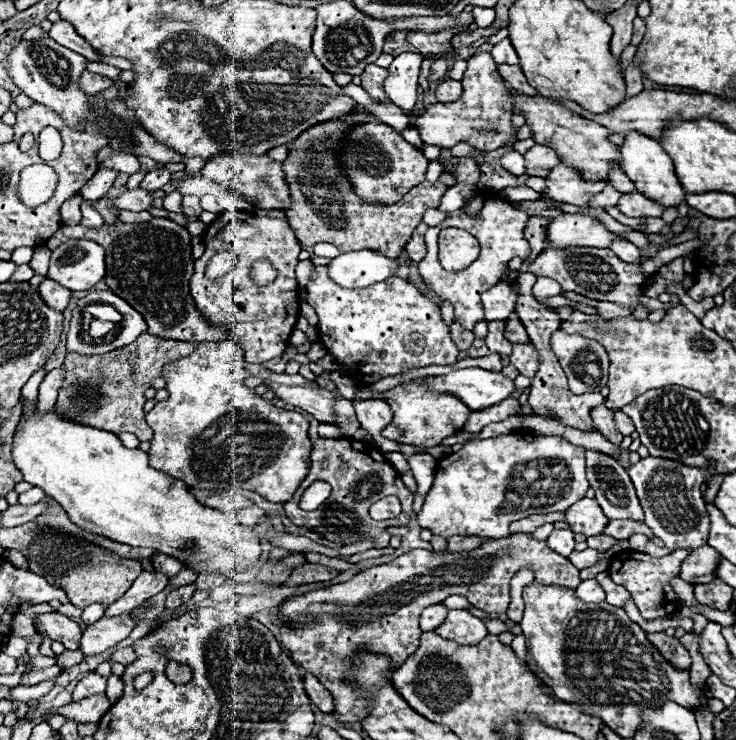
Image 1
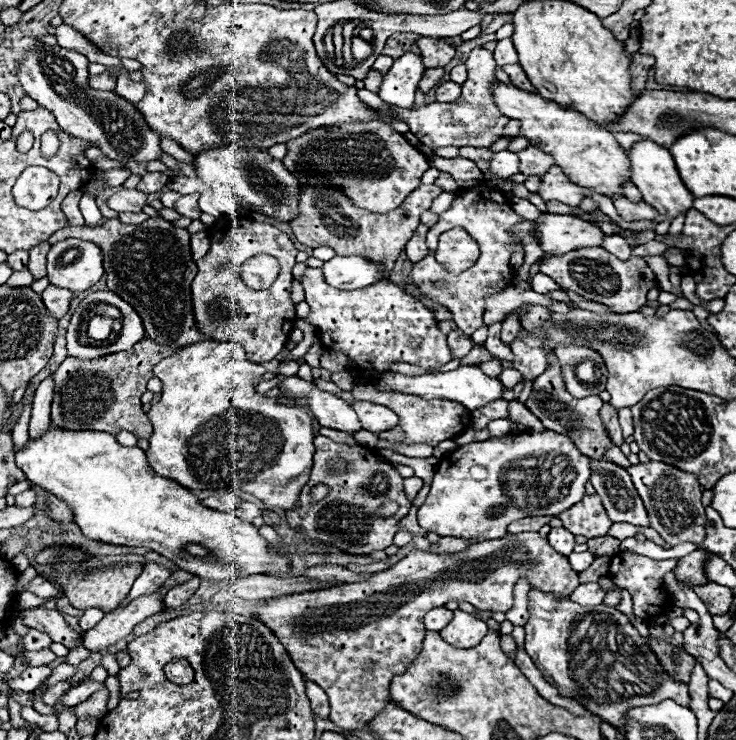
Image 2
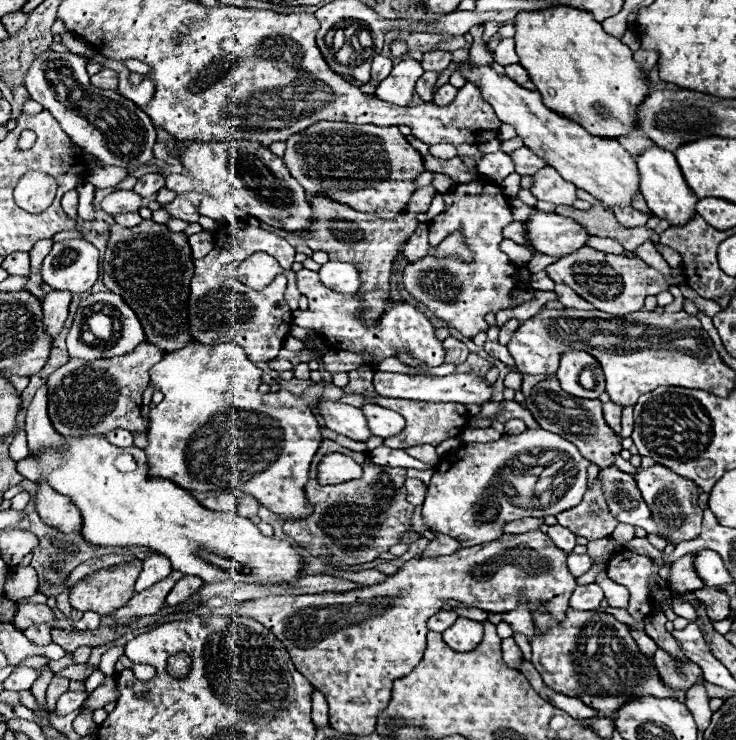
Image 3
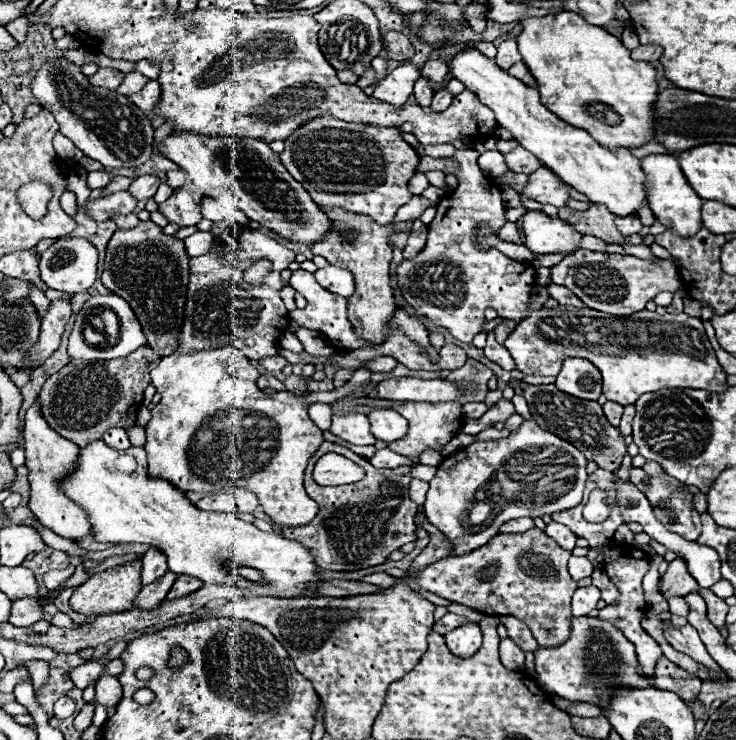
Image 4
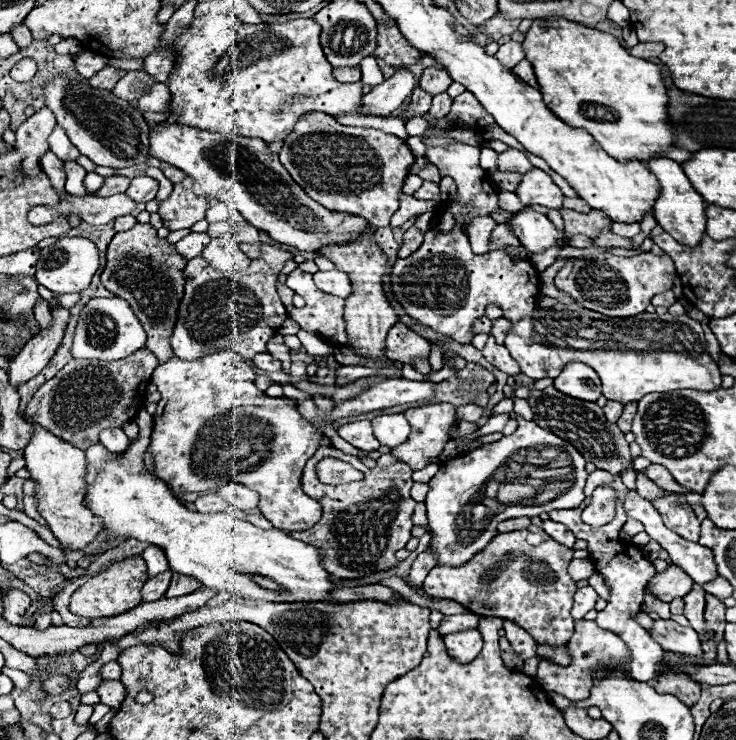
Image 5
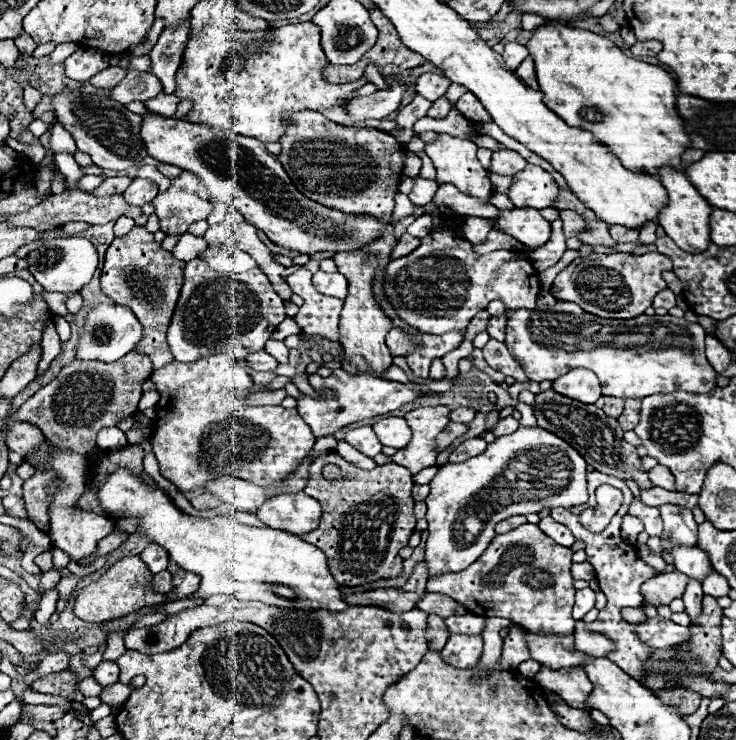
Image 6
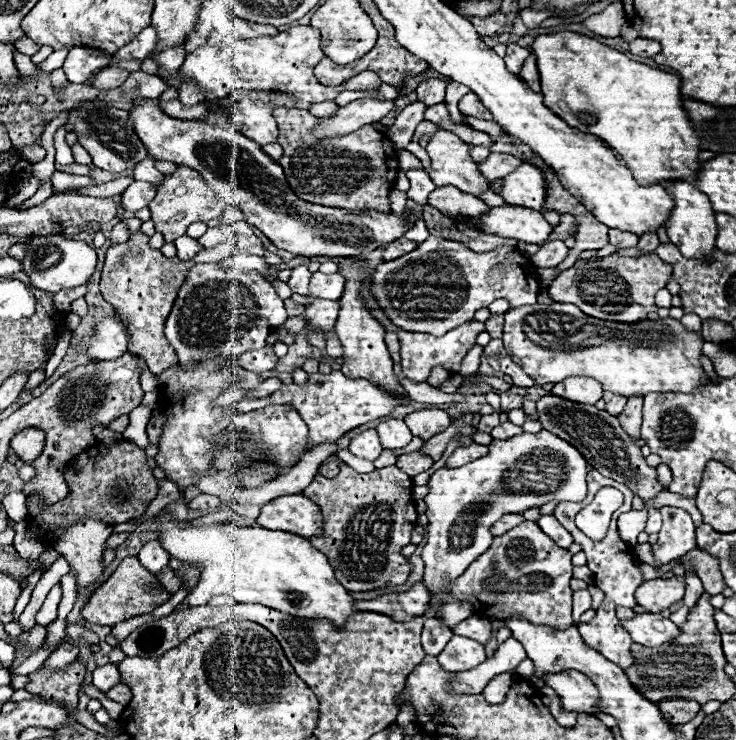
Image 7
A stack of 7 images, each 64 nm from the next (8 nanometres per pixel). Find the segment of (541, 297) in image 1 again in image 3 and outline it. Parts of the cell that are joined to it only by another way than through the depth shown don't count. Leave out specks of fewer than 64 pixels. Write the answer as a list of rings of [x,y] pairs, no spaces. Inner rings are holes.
[[[542,270],[542,272],[530,276],[530,286],[538,288],[538,290],[550,290],[554,286],[554,282],[546,276],[546,270]]]

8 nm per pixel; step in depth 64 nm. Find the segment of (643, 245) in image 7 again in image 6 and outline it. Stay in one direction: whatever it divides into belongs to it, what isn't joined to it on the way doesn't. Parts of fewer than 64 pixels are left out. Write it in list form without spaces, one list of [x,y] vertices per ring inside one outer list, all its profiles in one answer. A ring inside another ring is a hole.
[[[648,222],[644,228],[640,228],[640,244],[648,246],[656,242],[656,222]]]

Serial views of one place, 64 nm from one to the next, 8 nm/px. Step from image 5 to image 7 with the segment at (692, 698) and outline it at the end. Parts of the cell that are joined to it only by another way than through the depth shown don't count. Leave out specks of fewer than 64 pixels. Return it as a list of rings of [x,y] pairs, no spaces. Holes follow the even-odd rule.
[[[664,700],[660,704],[662,716],[666,716],[668,724],[686,724],[700,710],[700,704],[694,700]]]

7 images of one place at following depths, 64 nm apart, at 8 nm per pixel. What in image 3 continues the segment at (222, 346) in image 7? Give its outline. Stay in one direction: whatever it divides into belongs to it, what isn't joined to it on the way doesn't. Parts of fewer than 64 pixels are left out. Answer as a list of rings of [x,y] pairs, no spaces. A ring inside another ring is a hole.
[[[230,220],[230,222],[224,222],[220,226],[220,230],[216,230],[216,244],[214,244],[214,250],[200,258],[200,260],[194,260],[194,276],[192,276],[192,282],[190,282],[190,302],[188,302],[188,330],[192,334],[192,342],[200,342],[200,344],[226,344],[226,342],[238,342],[244,350],[246,350],[246,356],[252,360],[252,362],[268,362],[268,360],[274,360],[282,348],[282,342],[284,338],[288,336],[290,332],[290,326],[292,326],[292,310],[286,306],[286,300],[284,300],[284,290],[286,290],[286,278],[282,274],[278,274],[266,288],[262,290],[252,290],[252,288],[244,288],[244,284],[238,280],[236,276],[236,268],[246,260],[250,258],[252,254],[256,252],[268,252],[270,256],[274,256],[278,260],[278,264],[282,268],[290,268],[292,262],[294,262],[294,254],[296,250],[284,240],[284,238],[278,238],[276,234],[268,232],[268,230],[262,230],[262,228],[254,228],[246,222],[240,222],[240,220]],[[230,236],[232,242],[228,246],[224,246],[224,238]]]

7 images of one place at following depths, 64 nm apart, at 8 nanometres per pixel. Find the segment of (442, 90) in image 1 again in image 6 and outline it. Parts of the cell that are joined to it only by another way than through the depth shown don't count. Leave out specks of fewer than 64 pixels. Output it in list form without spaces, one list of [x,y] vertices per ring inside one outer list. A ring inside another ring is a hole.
[[[440,98],[440,100],[436,100],[436,102],[432,104],[432,108],[428,110],[428,116],[440,120],[440,118],[446,118],[448,112],[450,112],[450,102],[448,102],[446,98]]]

